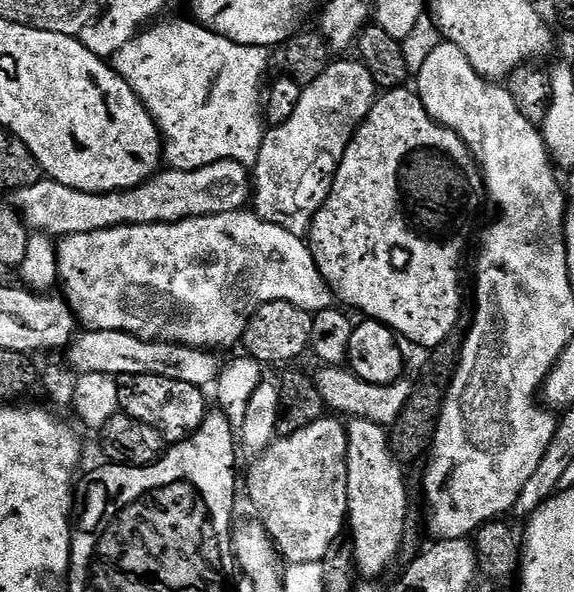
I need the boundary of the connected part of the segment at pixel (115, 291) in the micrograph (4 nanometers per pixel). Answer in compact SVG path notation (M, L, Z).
M255 211L213 213L211 217L187 217L185 221L171 221L157 225L119 225L113 229L79 233L59 238L56 253L57 267L60 272L58 285L61 290L64 288L63 300L68 302L68 306L76 314L77 322L84 324L85 321L89 330L132 333L147 341L175 342L178 345L189 345L195 349L219 351L218 349L224 349L227 345L239 346L243 342L248 322L264 304L285 301L313 315L333 308L334 305L333 291L326 283L325 277L318 271L307 240L274 223L263 221Z

